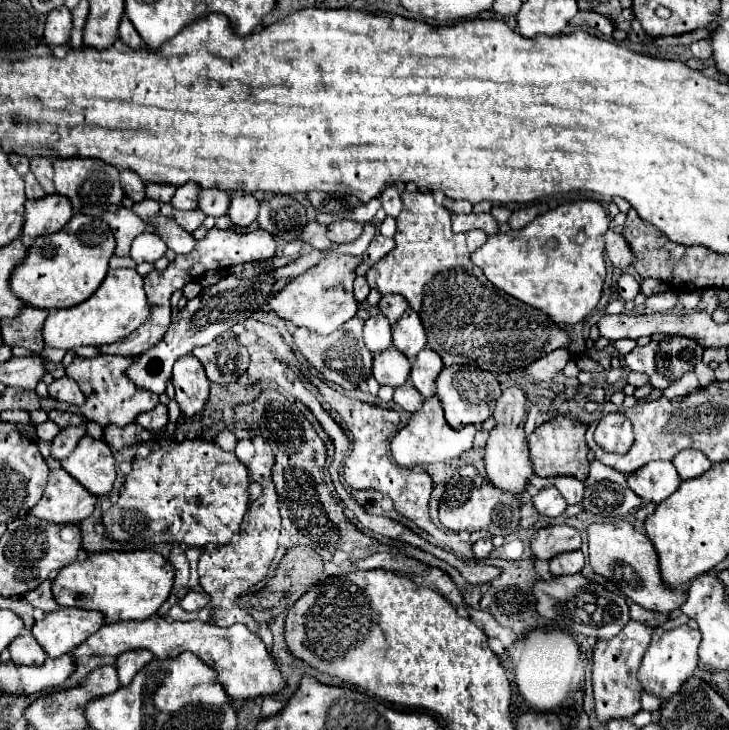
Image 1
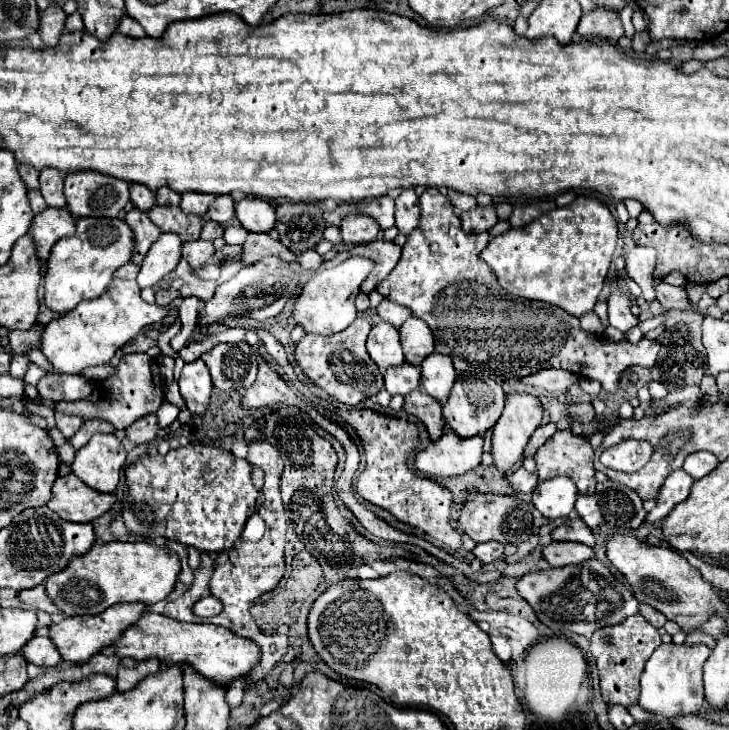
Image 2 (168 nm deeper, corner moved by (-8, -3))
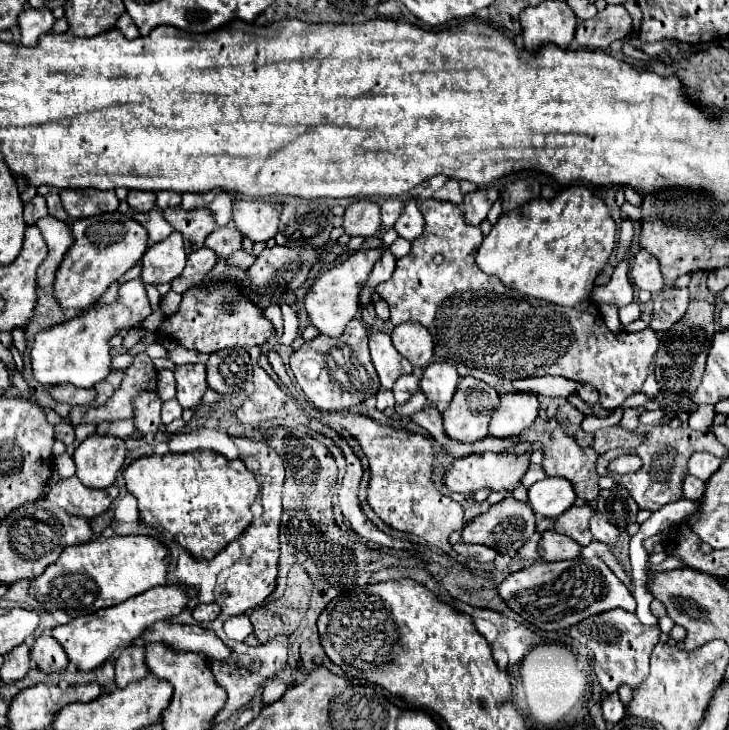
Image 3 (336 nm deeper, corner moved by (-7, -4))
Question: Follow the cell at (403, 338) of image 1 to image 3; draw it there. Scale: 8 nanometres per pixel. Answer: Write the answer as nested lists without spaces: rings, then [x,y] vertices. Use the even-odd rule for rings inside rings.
[[[401,323],[391,333],[395,349],[417,369],[425,369],[433,357],[433,339],[419,323]]]

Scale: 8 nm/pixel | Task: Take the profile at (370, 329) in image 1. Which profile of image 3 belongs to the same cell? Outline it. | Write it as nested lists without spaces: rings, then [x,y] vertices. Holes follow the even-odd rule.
[[[371,333],[369,349],[371,349],[371,359],[377,369],[379,381],[383,385],[383,389],[387,389],[387,391],[393,389],[393,383],[397,381],[397,377],[409,375],[415,369],[413,365],[409,365],[409,361],[405,357],[399,355],[399,351],[391,343],[391,337],[385,333]]]

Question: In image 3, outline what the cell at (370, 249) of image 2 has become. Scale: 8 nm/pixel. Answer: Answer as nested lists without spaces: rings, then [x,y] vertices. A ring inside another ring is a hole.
[[[381,247],[381,249],[383,249],[383,257],[381,257],[381,261],[375,263],[375,267],[373,267],[373,271],[365,283],[369,289],[375,289],[379,283],[389,281],[391,273],[395,269],[395,257],[391,255],[391,251],[387,247]]]

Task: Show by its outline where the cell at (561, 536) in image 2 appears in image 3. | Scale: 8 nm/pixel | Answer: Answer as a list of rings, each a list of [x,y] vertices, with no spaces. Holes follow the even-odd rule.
[[[573,505],[561,517],[557,517],[555,531],[569,535],[571,539],[575,539],[579,545],[585,547],[593,541],[593,535],[589,531],[589,517],[591,515],[593,515],[591,505]]]

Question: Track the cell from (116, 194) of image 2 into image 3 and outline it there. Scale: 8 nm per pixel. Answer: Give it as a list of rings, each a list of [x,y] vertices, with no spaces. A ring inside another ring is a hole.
[[[65,189],[61,191],[61,201],[63,201],[63,207],[69,219],[73,221],[83,219],[83,217],[93,217],[99,213],[117,211],[119,207],[119,199],[114,190],[73,191],[73,189]]]

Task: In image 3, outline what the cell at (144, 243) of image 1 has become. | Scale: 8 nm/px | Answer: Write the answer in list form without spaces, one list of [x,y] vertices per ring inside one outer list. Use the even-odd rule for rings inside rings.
[[[173,231],[167,239],[147,249],[147,253],[141,259],[143,263],[141,279],[147,285],[171,283],[185,269],[185,259],[187,259],[187,253],[185,253],[183,237],[181,233]]]

